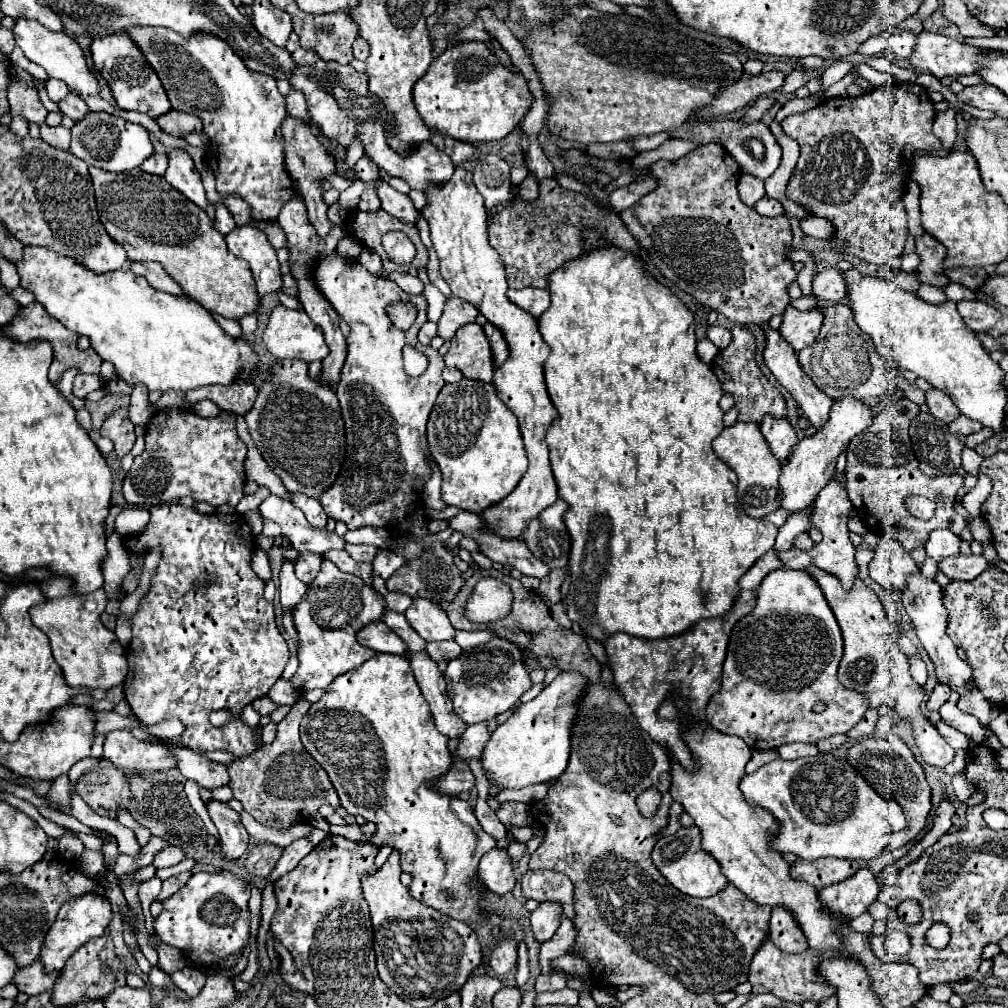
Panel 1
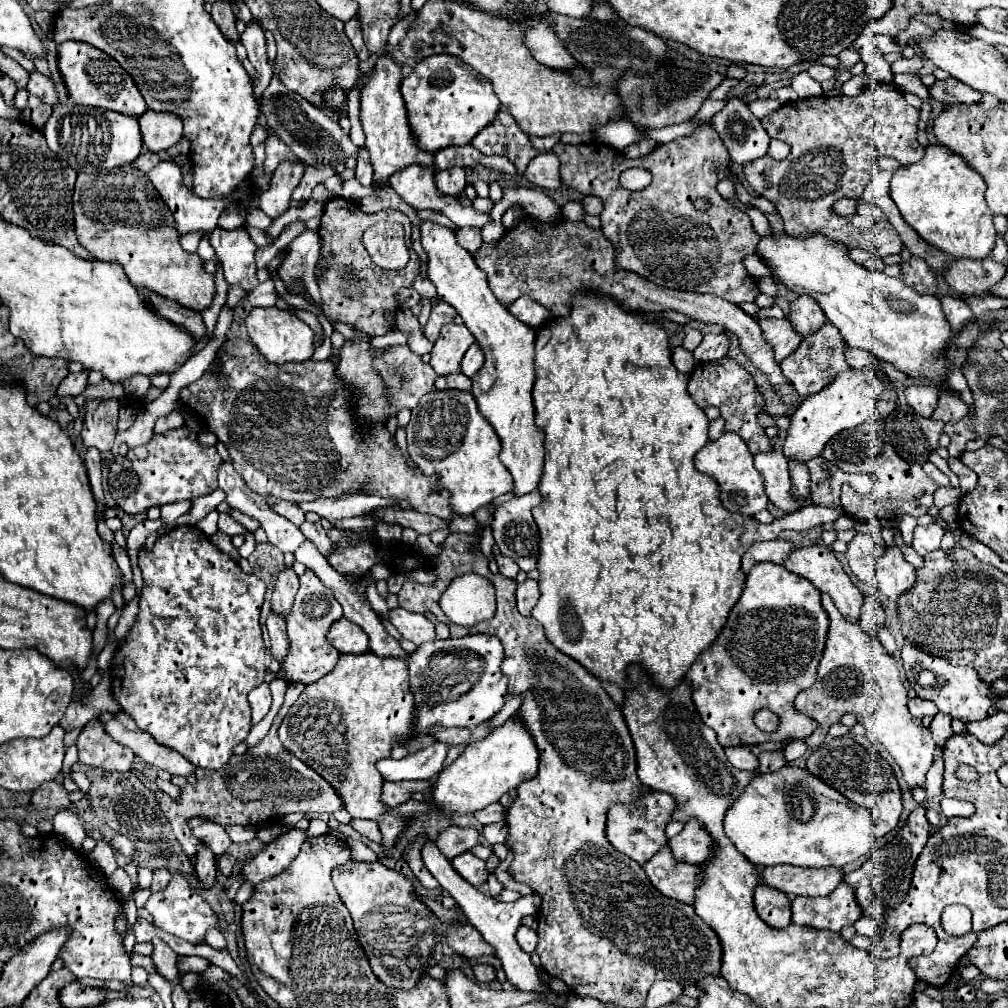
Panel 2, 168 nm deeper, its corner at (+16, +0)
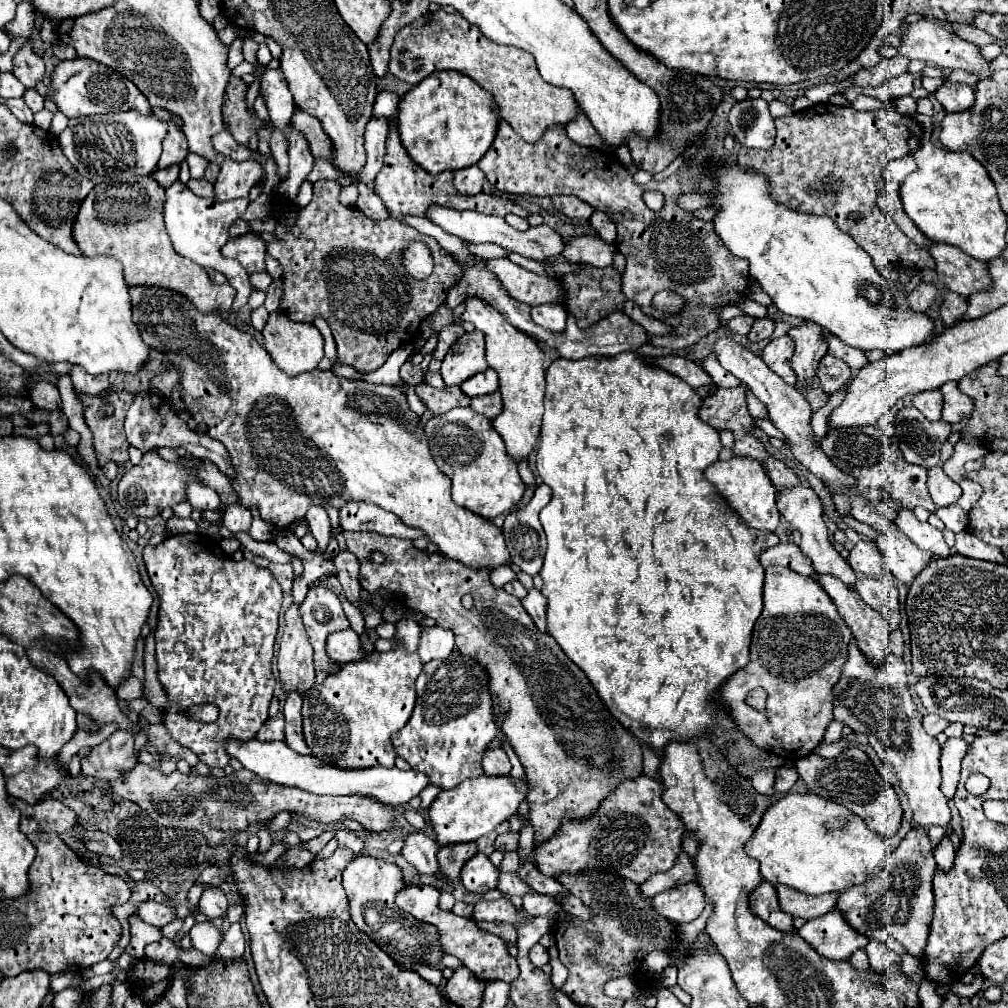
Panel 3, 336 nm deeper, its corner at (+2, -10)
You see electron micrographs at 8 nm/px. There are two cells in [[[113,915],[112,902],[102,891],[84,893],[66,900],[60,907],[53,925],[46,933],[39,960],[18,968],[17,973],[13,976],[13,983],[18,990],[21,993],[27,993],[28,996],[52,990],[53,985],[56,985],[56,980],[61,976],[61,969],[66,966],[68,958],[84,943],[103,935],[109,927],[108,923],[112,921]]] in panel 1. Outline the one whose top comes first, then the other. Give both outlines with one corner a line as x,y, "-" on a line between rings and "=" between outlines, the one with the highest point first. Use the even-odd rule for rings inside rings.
102,891
84,893
66,900
60,907
53,925
46,933
39,955
39,961
45,972
55,972
55,970
63,969
68,962
68,958
80,946
105,933
104,931
109,927
108,923
112,921
113,915
112,902
=
37,960
28,966
18,968
17,973
13,976
13,983
21,993
35,996
44,991
52,990
60,976
61,970
45,972
41,962

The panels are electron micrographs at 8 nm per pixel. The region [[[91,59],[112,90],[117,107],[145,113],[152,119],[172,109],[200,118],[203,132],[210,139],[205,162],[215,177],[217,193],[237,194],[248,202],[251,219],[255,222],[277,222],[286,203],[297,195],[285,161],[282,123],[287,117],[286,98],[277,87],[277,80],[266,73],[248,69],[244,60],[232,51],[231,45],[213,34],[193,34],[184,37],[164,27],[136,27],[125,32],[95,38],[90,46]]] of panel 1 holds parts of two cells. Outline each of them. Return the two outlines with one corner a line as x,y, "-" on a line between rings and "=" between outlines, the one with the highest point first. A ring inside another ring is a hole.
136,27
125,29
144,53
145,60
162,81
168,100
175,111
184,111
200,118
203,132
210,139
210,148
205,152
205,162
215,177
217,193
223,196
237,194
248,202
251,219
255,222
277,222
286,203
297,195
285,161
282,123
287,117
286,98
277,87
277,80
266,73
248,69
244,60
232,51
231,45
213,34
193,34
184,37
164,27
=
125,32
95,38
91,42
90,51
93,65
108,82
119,109
145,113
152,119
158,119
160,115
172,110
172,104
156,71
145,60
140,47

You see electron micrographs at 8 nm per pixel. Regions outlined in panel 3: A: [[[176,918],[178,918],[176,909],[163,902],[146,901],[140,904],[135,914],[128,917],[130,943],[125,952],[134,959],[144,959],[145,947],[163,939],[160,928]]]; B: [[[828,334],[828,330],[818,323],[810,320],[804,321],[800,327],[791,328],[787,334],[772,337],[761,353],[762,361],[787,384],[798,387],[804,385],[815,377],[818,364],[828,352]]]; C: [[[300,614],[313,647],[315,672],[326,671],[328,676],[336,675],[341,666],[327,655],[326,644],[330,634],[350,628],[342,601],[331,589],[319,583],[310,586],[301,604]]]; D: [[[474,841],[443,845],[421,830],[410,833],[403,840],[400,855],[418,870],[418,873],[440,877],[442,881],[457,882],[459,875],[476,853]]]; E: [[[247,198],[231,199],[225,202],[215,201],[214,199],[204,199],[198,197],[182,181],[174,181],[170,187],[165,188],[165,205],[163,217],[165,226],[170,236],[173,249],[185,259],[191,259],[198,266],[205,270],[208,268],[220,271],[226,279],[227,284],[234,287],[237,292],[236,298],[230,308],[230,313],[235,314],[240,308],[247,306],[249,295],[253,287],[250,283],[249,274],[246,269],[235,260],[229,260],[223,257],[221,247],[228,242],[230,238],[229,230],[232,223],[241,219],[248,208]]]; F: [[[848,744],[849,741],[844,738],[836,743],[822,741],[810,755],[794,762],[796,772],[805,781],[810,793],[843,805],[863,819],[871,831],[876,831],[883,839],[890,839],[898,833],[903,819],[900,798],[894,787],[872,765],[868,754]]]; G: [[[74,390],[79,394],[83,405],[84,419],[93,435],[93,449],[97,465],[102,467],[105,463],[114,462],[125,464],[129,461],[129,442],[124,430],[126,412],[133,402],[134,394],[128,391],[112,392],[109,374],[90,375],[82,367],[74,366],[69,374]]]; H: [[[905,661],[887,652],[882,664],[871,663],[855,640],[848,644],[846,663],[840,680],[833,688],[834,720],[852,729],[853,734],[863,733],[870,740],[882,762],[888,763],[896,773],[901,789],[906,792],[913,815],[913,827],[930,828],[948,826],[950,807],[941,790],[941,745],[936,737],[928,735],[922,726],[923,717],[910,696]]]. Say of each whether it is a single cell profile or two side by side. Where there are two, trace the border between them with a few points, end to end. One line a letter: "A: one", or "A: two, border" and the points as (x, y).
A: two, border (135, 914), (145, 922), (159, 928)
B: two, border (787, 334), (794, 344), (790, 366), (795, 374), (796, 384)
C: one
D: two, border (441, 846), (437, 850), (436, 856), (440, 867), (440, 876)
E: one
F: two, border (848, 746), (832, 758), (825, 758), (812, 753)
G: two, border (109, 389), (92, 395), (79, 394)
H: one

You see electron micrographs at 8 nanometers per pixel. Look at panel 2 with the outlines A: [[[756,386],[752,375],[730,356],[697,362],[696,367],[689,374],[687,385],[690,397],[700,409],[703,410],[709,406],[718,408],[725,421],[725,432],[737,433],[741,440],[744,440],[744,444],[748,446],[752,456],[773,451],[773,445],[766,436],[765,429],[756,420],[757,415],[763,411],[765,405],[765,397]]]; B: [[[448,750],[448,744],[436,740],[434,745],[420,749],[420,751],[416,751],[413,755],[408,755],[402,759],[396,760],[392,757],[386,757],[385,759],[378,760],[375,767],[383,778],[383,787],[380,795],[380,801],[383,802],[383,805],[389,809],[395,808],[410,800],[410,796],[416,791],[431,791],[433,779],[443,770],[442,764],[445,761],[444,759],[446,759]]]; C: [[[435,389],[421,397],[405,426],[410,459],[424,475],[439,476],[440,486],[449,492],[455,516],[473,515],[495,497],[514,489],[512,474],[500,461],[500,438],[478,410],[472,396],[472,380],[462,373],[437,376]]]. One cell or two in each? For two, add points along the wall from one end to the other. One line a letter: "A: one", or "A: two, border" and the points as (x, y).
A: one
B: two, border (432, 780), (386, 780), (383, 782)
C: two, border (435, 389), (453, 389), (470, 391)

